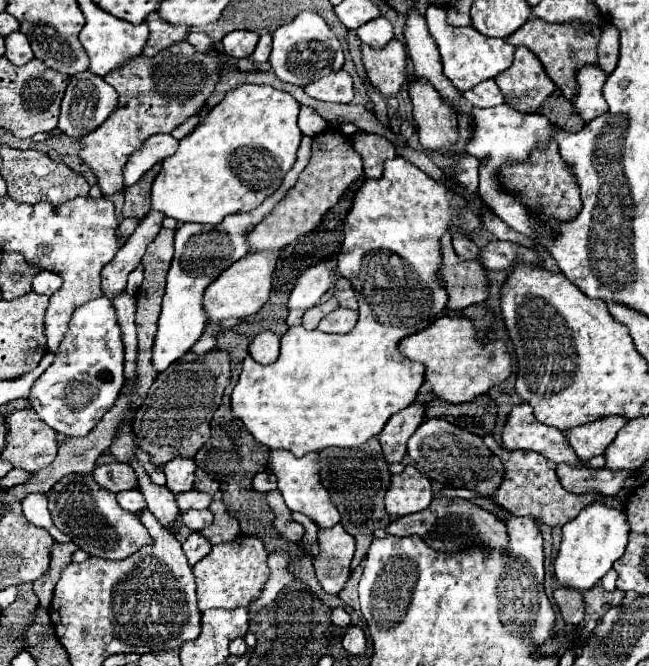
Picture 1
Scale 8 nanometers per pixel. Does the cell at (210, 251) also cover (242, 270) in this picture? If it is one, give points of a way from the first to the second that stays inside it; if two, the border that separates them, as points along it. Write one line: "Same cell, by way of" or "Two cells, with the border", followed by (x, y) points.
Two cells, with the border (204, 294), (207, 287), (213, 281), (216, 281), (223, 271), (226, 271), (233, 263), (236, 263), (241, 257), (245, 257), (250, 252)

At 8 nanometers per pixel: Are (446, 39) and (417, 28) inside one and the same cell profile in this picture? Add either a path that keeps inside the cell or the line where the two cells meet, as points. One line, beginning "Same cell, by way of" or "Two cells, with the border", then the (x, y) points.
Two cells, with the border (425, 16), (429, 33), (436, 41), (440, 53), (443, 73), (461, 93)

